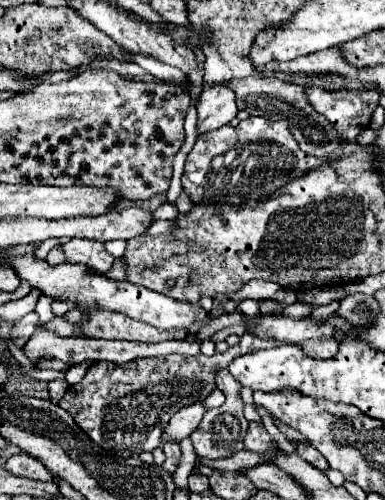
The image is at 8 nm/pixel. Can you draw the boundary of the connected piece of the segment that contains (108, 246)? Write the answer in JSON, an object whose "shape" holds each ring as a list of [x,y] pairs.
{"shape":[[[112,240],[104,243],[105,250],[114,256],[114,258],[121,258],[126,251],[126,241]]]}

